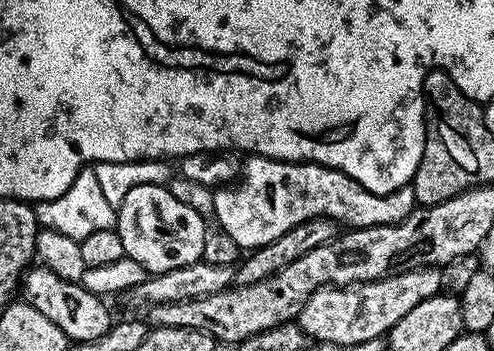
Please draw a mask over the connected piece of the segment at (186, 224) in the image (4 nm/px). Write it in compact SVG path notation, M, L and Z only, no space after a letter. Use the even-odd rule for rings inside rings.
M137 185L121 201L117 212L117 230L121 245L125 245L125 256L140 263L147 272L181 269L181 265L202 260L208 224L189 205L181 205L166 186Z

